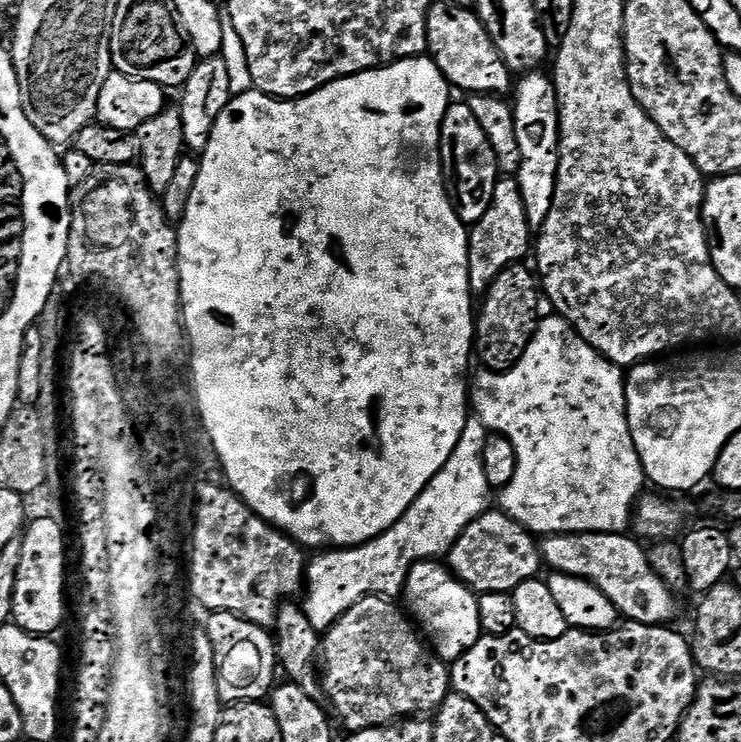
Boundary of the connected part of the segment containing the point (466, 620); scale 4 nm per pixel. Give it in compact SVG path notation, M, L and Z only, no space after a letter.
M424 560L421 564L415 564L408 581L404 583L402 600L411 619L422 629L427 643L441 660L451 662L462 658L470 646L479 642L482 629L477 593L465 586L443 563Z

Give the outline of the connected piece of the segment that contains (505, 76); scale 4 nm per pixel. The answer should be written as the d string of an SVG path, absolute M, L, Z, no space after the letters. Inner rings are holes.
M455 2L433 3L428 12L426 38L427 55L432 57L438 70L442 70L453 89L461 88L464 94L503 97L513 91L513 73L508 71L506 62L502 62L502 54L498 54L490 34L486 34L486 26L482 26L479 16L471 7L463 8Z

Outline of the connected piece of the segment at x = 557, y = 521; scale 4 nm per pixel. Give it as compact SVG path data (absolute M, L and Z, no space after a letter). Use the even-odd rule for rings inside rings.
M559 314L545 315L540 321L538 330L526 346L526 354L508 372L490 372L480 370L470 380L470 408L473 413L484 423L489 433L504 436L514 446L518 458L518 470L514 470L514 478L499 493L499 507L510 518L514 518L519 524L528 529L537 537L561 536L571 532L618 532L621 534L629 531L634 520L634 509L646 488L644 467L638 458L638 450L634 446L634 438L630 434L630 422L626 410L626 379L625 369L619 368L614 362L610 362L594 346L590 346L581 338L569 320L564 320Z

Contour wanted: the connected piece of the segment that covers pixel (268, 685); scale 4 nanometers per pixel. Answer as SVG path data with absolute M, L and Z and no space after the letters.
M214 612L207 618L209 620L206 631L214 646L216 677L221 701L263 701L277 683L278 657L273 633L267 628L259 628L254 622L243 620L240 616L229 612Z

